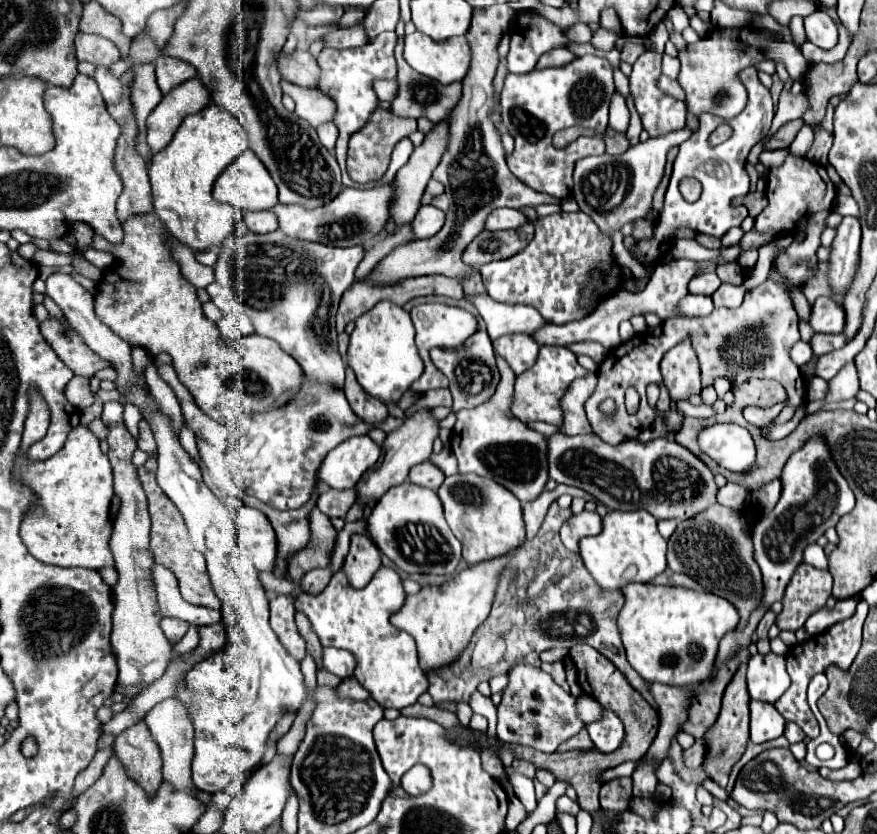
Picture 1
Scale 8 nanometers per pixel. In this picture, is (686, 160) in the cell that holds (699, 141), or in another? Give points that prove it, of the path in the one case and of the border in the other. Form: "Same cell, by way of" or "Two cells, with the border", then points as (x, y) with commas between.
Same cell, by way of (693, 149)

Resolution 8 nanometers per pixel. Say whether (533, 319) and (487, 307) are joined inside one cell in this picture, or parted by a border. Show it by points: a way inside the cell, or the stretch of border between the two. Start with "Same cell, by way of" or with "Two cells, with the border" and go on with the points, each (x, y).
Same cell, by way of (511, 316)

